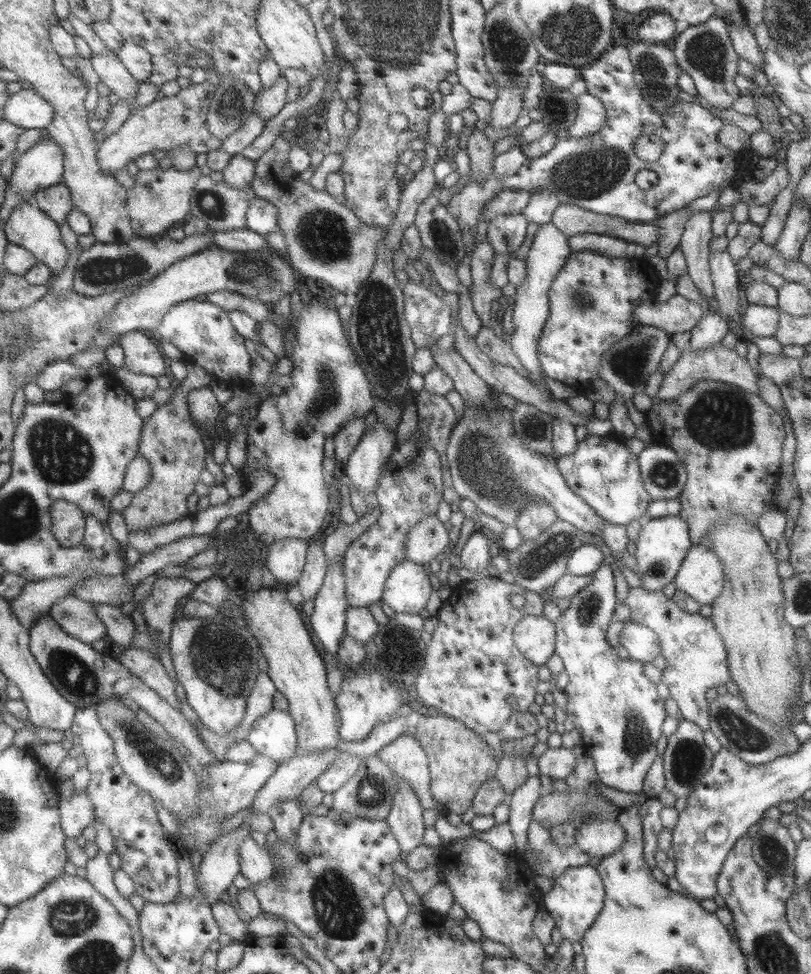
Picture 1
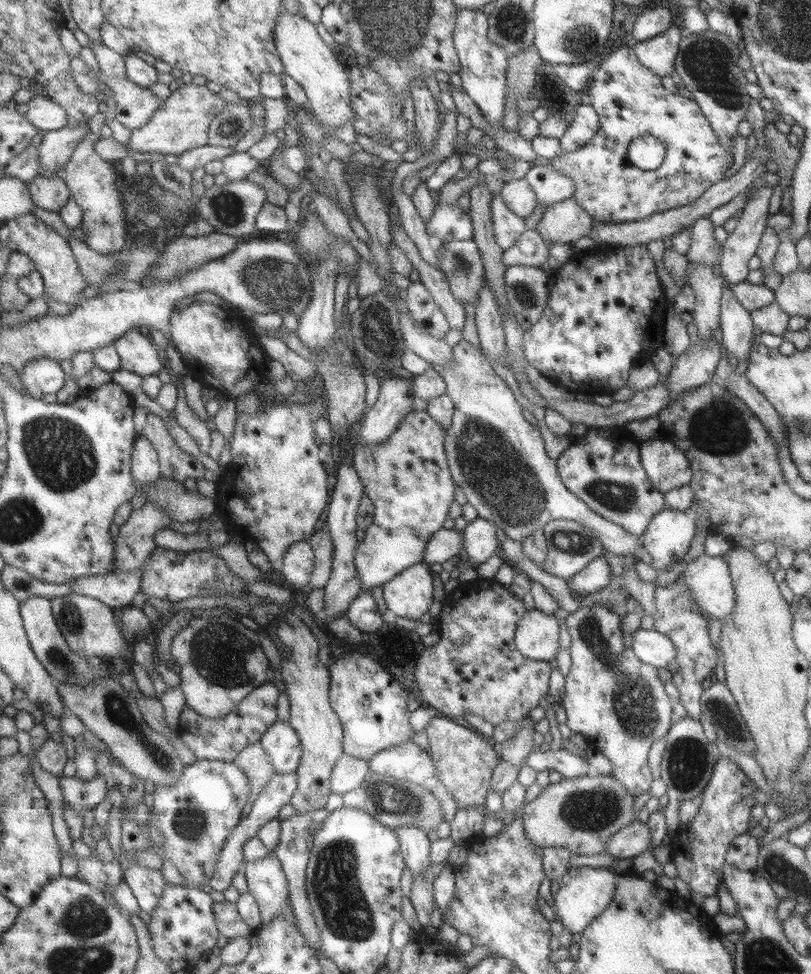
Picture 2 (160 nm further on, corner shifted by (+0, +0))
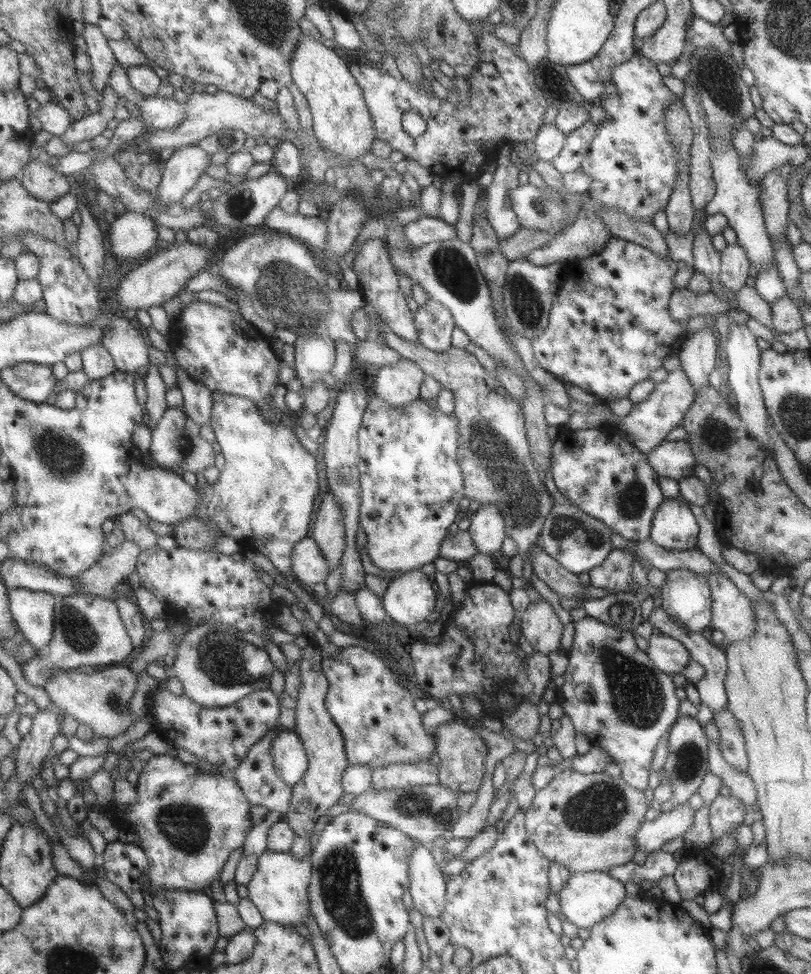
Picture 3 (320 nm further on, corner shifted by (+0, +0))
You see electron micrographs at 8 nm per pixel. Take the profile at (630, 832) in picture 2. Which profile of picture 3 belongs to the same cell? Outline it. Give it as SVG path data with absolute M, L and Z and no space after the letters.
M687 802L674 805L668 812L660 812L651 822L645 820L636 830L636 849L647 853L659 850L670 838L681 836L691 828L693 813Z

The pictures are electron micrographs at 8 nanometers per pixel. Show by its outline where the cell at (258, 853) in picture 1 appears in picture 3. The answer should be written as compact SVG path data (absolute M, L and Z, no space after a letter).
M265 850L259 856L259 868L255 876L251 879L247 888L249 890L249 897L253 904L264 916L267 922L278 922L279 924L287 926L299 926L299 924L306 924L306 918L313 913L312 900L310 897L310 884L313 873L313 862L311 862L312 852L303 858L297 858L293 853L275 852Z

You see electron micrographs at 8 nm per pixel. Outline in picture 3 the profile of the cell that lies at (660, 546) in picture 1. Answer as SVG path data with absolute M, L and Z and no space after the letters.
M681 496L663 499L652 516L649 538L667 550L689 550L696 546L698 524L689 503Z

